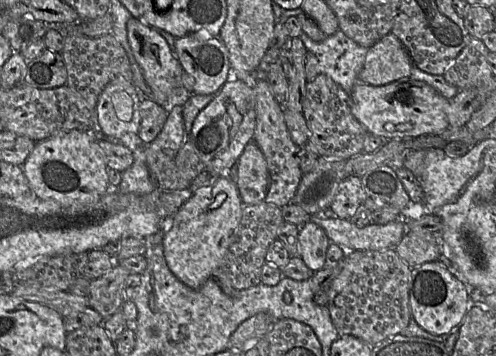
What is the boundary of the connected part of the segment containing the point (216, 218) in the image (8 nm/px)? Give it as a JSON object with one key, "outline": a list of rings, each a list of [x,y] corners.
{"outline":[[[220,176],[210,187],[198,190],[180,207],[172,219],[163,219],[163,253],[167,266],[186,286],[199,289],[218,269],[234,240],[244,205],[231,178]]]}

